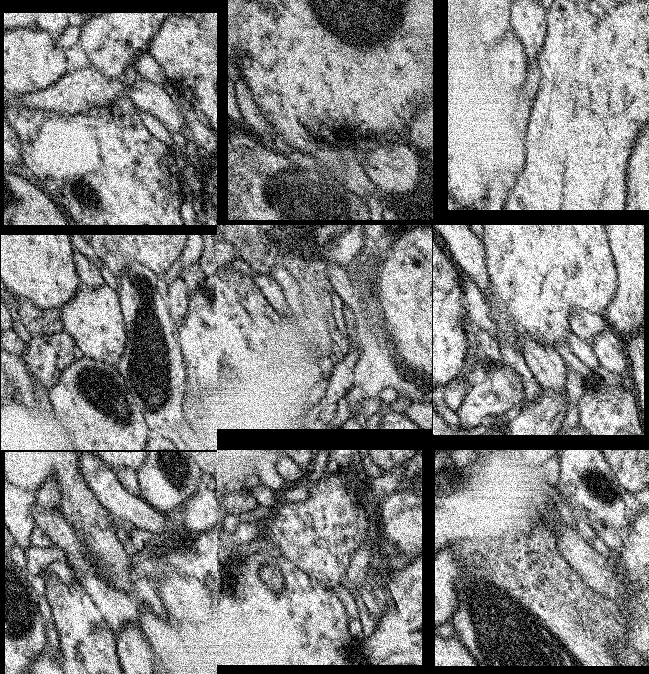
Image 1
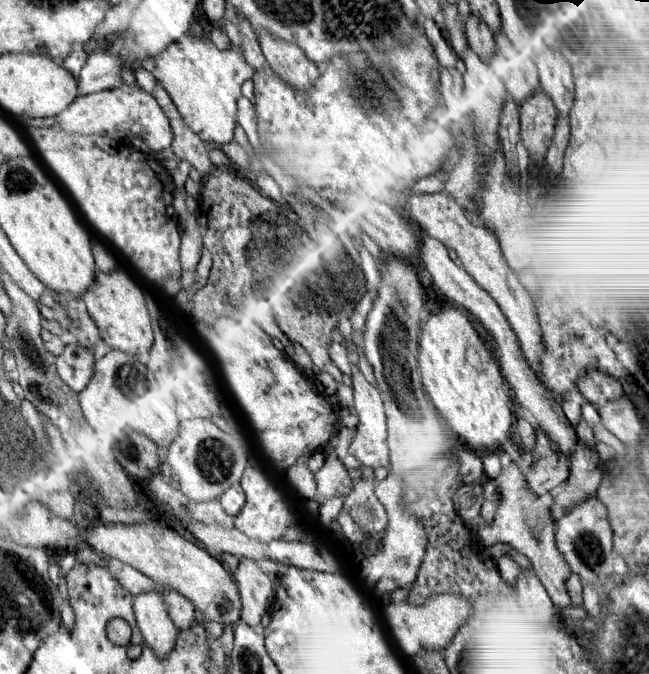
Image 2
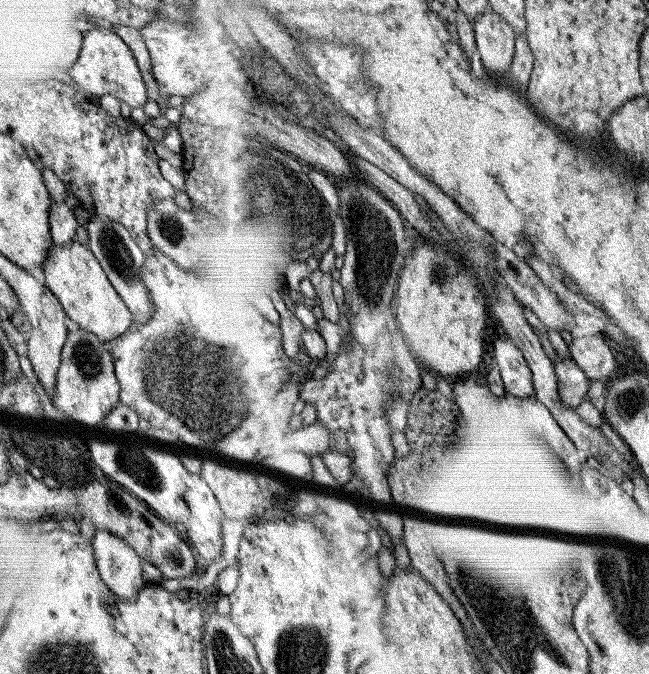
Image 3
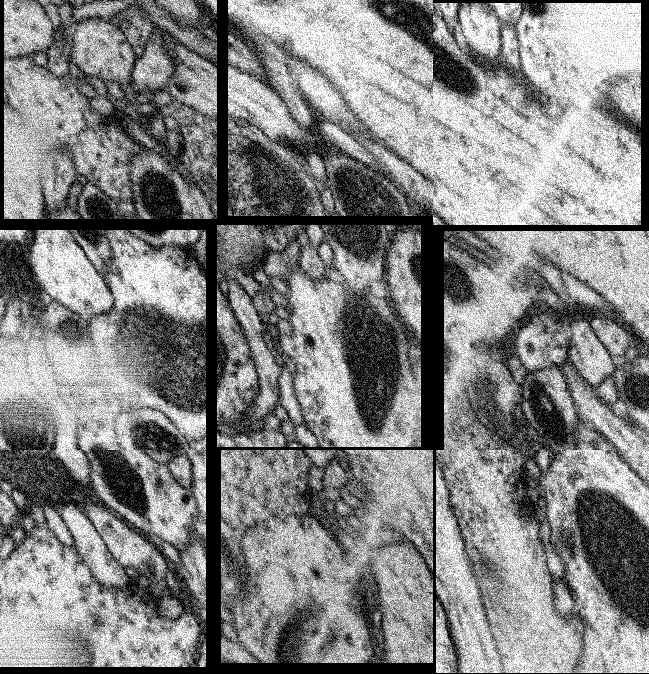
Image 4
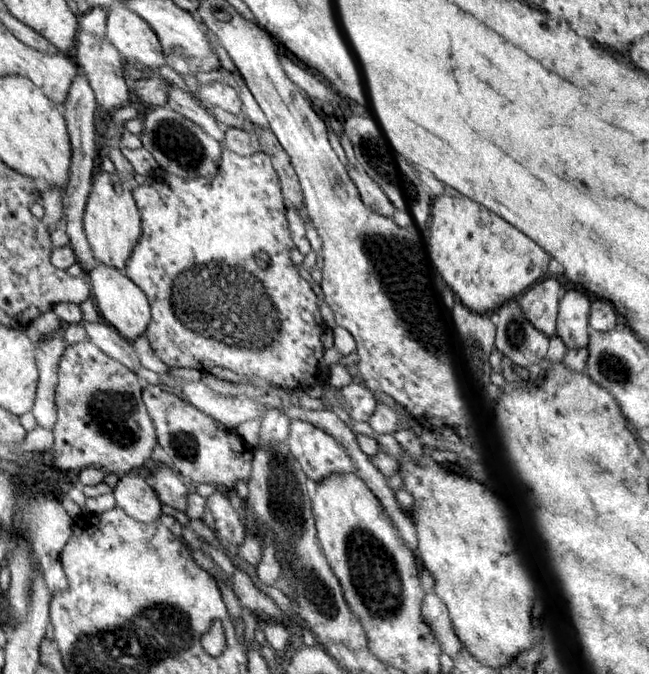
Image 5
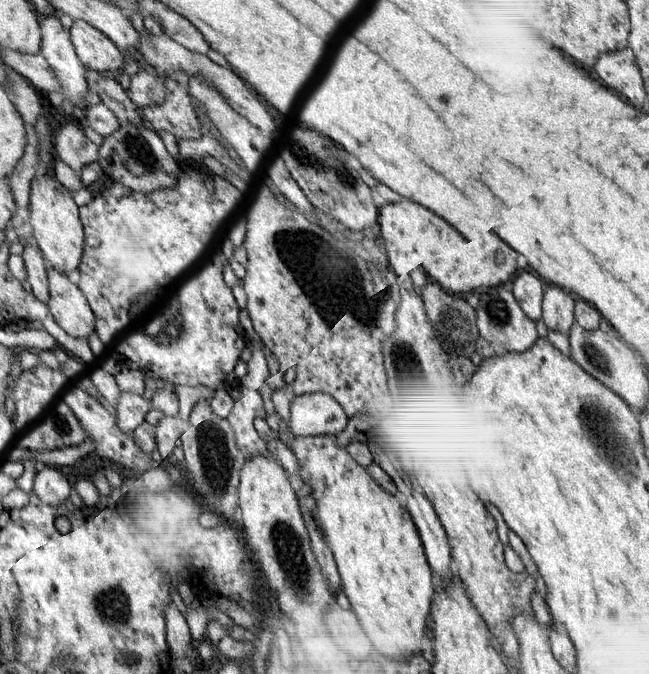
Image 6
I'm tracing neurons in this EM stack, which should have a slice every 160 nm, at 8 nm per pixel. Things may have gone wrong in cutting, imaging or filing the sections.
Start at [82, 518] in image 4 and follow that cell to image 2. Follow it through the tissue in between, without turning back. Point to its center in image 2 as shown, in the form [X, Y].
[159, 632]

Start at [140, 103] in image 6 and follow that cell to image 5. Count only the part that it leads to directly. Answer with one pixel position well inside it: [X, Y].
[187, 51]

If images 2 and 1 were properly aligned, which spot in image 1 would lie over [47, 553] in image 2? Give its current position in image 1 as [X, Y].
[19, 553]

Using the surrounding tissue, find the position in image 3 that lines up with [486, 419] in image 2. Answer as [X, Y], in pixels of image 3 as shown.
[465, 371]

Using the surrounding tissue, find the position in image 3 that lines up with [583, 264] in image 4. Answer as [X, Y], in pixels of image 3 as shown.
[563, 275]

